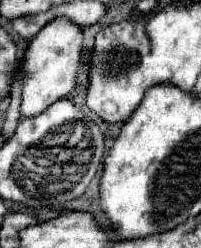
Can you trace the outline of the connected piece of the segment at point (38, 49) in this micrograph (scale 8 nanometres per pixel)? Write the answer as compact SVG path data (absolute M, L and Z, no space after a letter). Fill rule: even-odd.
M54 18L48 22L28 44L26 60L22 70L26 72L26 82L22 88L22 116L30 118L44 112L56 100L68 96L78 86L78 66L82 58L84 28L68 18Z

